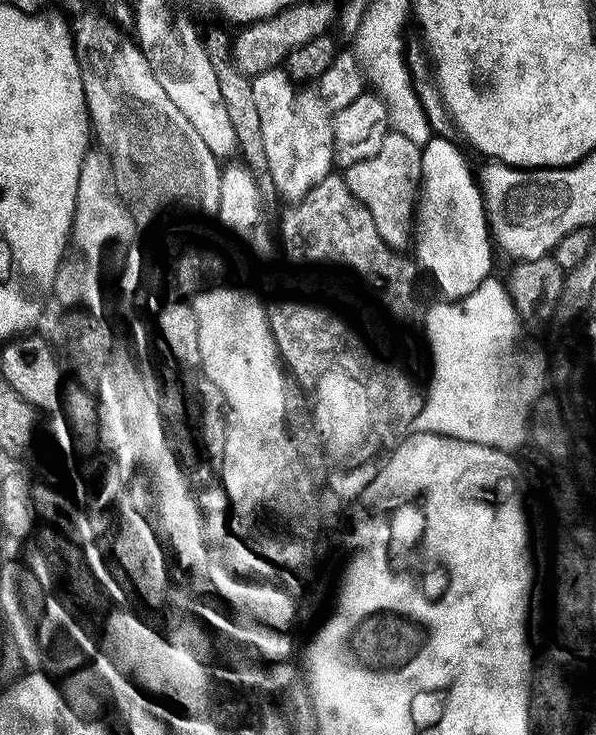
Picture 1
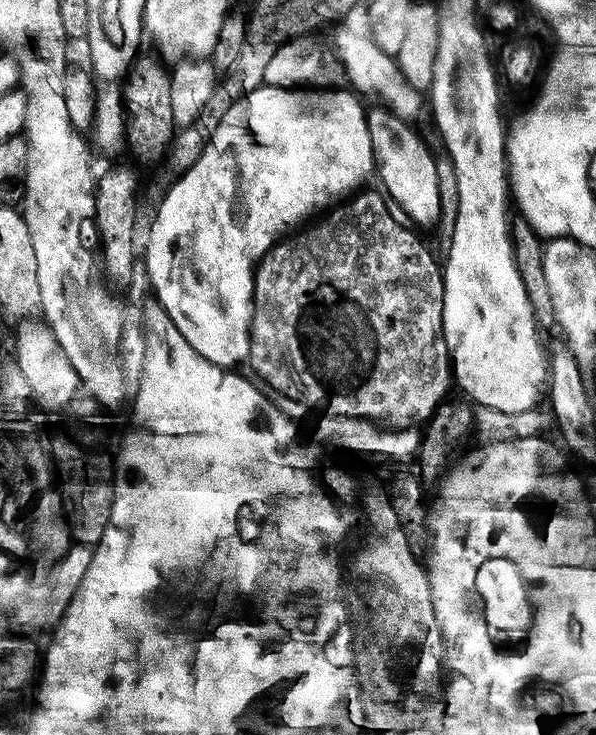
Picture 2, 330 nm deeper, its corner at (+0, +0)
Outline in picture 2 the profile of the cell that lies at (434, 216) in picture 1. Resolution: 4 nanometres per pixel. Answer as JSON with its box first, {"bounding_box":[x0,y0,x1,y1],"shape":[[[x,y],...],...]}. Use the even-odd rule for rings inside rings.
{"bounding_box":[367,106,440,225],"shape":[[[376,106],[373,112],[371,109],[367,113],[367,118],[374,164],[384,183],[383,191],[394,204],[396,199],[395,207],[401,213],[404,211],[413,225],[434,223],[440,216],[440,176],[436,173],[436,160],[432,157],[431,150],[420,141],[419,134],[414,129],[407,128],[404,125],[407,123],[391,110]]]}

